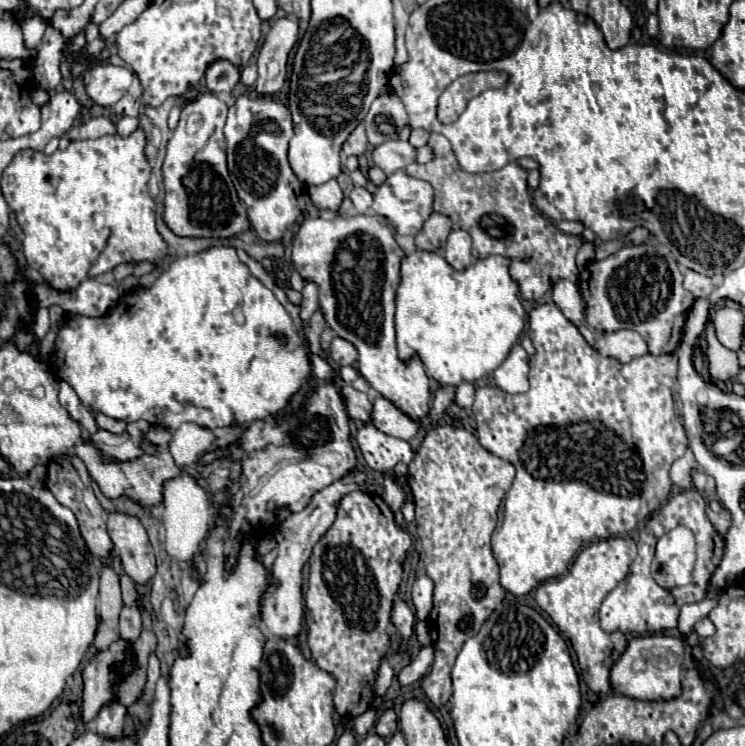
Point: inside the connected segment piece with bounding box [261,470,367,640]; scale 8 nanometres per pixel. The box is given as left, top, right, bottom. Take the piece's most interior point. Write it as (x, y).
(281, 604)

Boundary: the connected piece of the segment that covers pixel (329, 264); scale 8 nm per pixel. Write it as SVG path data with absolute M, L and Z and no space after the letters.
M335 216L333 220L307 218L293 238L291 260L303 280L315 282L319 286L319 308L329 328L339 338L351 342L357 348L359 352L357 364L361 376L383 398L391 400L403 414L407 414L413 420L419 420L429 412L431 402L429 378L425 376L421 360L413 358L409 362L401 362L397 358L397 344L395 344L393 314L395 314L395 290L399 284L401 256L403 250L399 248L393 230L379 216Z

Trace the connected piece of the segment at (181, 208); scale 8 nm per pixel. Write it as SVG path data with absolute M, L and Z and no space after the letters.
M199 94L195 102L183 106L181 120L167 144L167 156L161 166L165 186L163 220L177 236L225 240L251 230L245 204L239 200L227 170L227 142L223 132L227 113L227 104L215 94Z

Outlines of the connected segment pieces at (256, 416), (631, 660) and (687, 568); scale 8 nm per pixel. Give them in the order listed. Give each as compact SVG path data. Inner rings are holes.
M213 246L205 252L199 252L195 256L185 256L177 258L175 262L169 264L169 272L165 270L149 288L133 290L123 300L111 308L109 314L99 316L99 318L87 318L87 316L69 316L65 324L57 330L55 336L55 350L53 350L53 368L59 380L65 380L79 396L81 404L91 412L91 414L105 414L115 420L123 422L137 422L137 420L147 420L151 426L163 426L167 430L177 430L185 422L195 422L205 428L217 428L217 426L239 426L243 422L253 422L253 420L265 420L271 414L277 414L281 408L287 406L289 398L301 388L301 384L307 380L311 374L311 364L307 358L305 350L305 340L303 340L303 330L301 330L301 318L299 310L295 306L289 306L289 312L285 306L277 300L273 290L261 284L249 268L239 260L239 254L235 248L229 246ZM243 302L243 316L245 322L237 324L233 318L233 308Z
M665 634L635 636L611 668L611 688L637 700L671 700L681 694L681 664L685 654L683 638Z
M677 526L657 542L653 578L663 588L685 586L691 582L695 564L695 538L685 526Z

